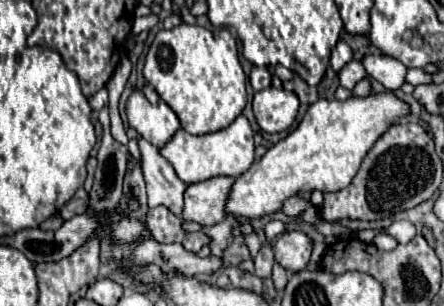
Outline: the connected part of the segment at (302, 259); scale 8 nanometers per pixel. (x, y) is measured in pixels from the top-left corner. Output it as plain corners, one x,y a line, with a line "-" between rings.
285,232
277,238
273,250
275,250
275,262
287,270
287,274
301,272
311,256
313,242
303,232

